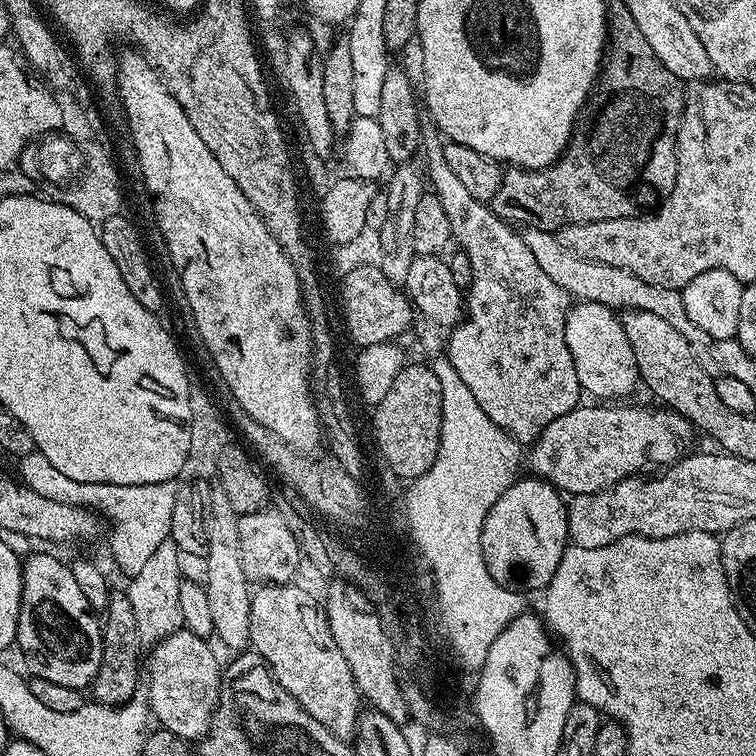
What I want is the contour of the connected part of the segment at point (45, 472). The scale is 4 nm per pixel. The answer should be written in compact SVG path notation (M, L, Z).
M38 451L19 457L19 479L27 488L50 498L54 502L73 504L88 508L97 516L112 523L112 556L116 564L131 578L149 561L154 550L172 531L174 518L174 498L180 484L176 480L154 482L153 484L103 484L102 482L74 482L59 470L54 470L50 462Z

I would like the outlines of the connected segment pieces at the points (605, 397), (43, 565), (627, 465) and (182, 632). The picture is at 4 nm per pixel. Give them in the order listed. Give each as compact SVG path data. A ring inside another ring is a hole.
M589 300L573 303L565 318L565 342L573 356L578 382L583 391L587 395L589 392L597 401L612 402L627 397L624 395L638 384L640 371L630 346L630 338L626 338L620 316L605 304Z
M36 552L23 561L22 606L16 644L28 663L29 673L70 690L87 689L102 662L101 621L86 602L67 563L48 552Z
M592 402L589 408L577 406L555 418L531 442L529 452L527 449L526 462L528 458L528 464L532 467L531 475L547 480L561 493L574 497L611 488L619 480L639 473L644 463L659 466L677 463L682 451L680 436L672 425L673 417L659 407L631 408L624 403L628 402L615 406L601 406Z
M181 627L156 641L149 651L153 652L148 656L146 703L155 723L185 742L199 742L208 735L212 713L222 695L222 668L216 665L216 656L207 643L205 637Z

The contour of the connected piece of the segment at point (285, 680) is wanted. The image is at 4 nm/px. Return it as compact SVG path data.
M264 584L251 593L248 638L254 651L264 659L272 677L314 718L341 738L355 737L362 711L362 697L350 666L330 634L324 609L304 588L290 584Z

